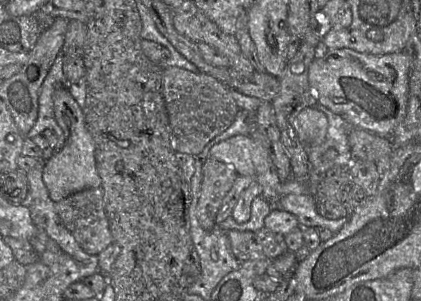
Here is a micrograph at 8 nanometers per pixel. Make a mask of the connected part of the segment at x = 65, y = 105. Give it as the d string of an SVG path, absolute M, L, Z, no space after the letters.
M67 86L55 90L53 104L55 120L64 134L64 144L45 162L43 181L51 200L59 202L83 189L101 187L101 179L96 169L95 143L86 127L83 109L72 97Z

